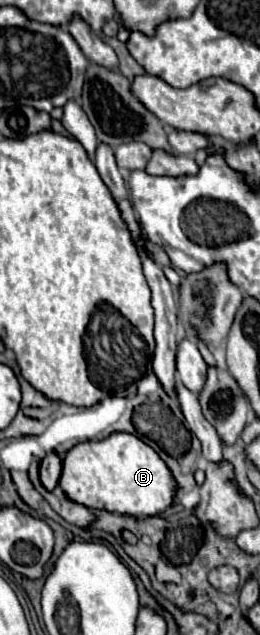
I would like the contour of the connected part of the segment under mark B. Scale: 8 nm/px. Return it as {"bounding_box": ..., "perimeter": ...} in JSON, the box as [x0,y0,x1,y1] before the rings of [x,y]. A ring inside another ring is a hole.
{"bounding_box":[60,432,176,516],"perimeter":[[[114,432],[108,438],[98,440],[98,442],[76,444],[64,458],[60,488],[64,490],[64,494],[70,500],[84,504],[92,510],[106,508],[110,512],[120,512],[120,514],[130,514],[130,516],[160,514],[168,506],[172,506],[172,502],[176,498],[176,480],[172,478],[172,472],[168,470],[166,462],[158,456],[156,450],[152,450],[146,442],[142,442],[138,436],[134,436],[130,432]]]}

